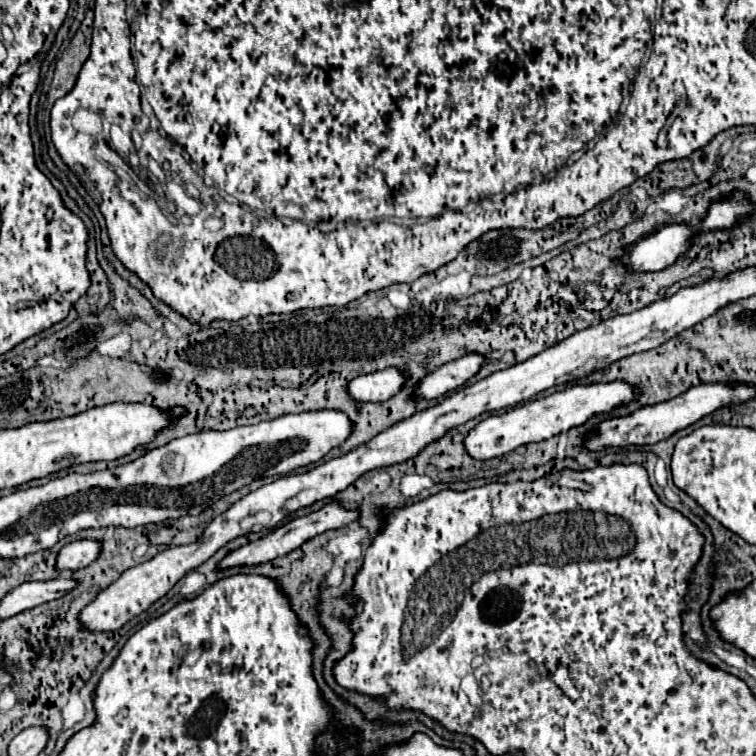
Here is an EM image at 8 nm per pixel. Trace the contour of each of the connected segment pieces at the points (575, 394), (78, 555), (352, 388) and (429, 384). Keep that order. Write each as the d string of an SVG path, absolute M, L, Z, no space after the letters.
M613 380L613 382L597 382L597 384L575 384L561 392L553 392L545 398L519 404L503 414L487 416L481 420L469 434L465 436L463 444L467 454L473 460L491 460L499 458L503 454L513 452L519 446L547 440L555 434L567 432L569 428L583 426L587 420L599 414L609 414L617 406L625 406L631 400L635 400L635 390L625 380Z
M75 540L61 548L57 566L59 570L79 570L93 564L103 550L99 540Z
M387 368L353 378L347 386L347 396L355 402L381 402L395 396L401 390L403 382L405 378L399 374L399 370Z
M469 354L455 362L443 364L437 370L429 372L423 380L417 382L413 390L413 400L435 400L443 398L447 392L459 388L465 380L469 380L473 374L479 372L483 364L481 354Z

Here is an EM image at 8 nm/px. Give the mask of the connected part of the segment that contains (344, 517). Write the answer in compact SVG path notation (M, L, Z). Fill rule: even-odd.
M331 502L331 504L323 506L319 512L307 514L307 516L303 516L303 518L295 518L295 520L291 520L289 524L279 526L279 528L273 530L271 534L267 534L267 536L263 536L263 538L259 538L259 540L255 540L255 542L249 542L249 544L245 544L245 546L229 552L229 554L217 564L217 568L219 568L219 570L225 570L225 568L257 566L257 564L271 562L271 560L275 560L275 558L279 558L279 556L285 556L285 554L289 554L291 550L299 548L299 546L301 546L303 542L307 542L309 538L313 538L313 536L317 536L317 534L321 534L321 532L327 532L327 530L341 528L341 526L353 522L353 520L357 520L357 512L355 512L355 510L347 510L347 508L339 506L337 502Z

